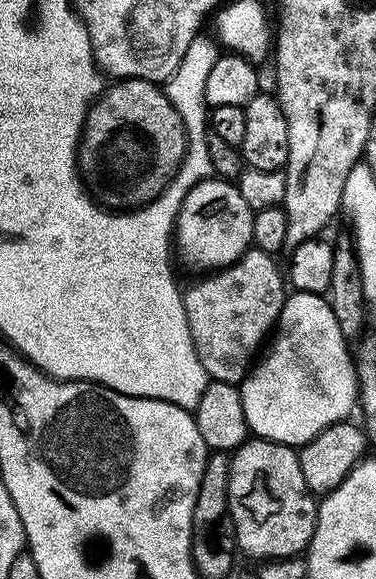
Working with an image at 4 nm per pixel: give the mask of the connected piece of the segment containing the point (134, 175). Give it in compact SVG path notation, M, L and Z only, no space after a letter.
M118 80L111 84L114 85L111 88L109 85L102 95L91 103L86 113L86 124L82 127L82 138L78 145L78 163L85 183L90 186L98 184L96 199L99 205L105 206L110 210L133 210L141 208L144 204L154 203L154 199L165 193L167 186L172 182L172 178L178 173L181 159L186 156L185 128L181 124L180 114L176 112L175 106L172 106L172 102L166 97L165 91L159 85L147 80Z

